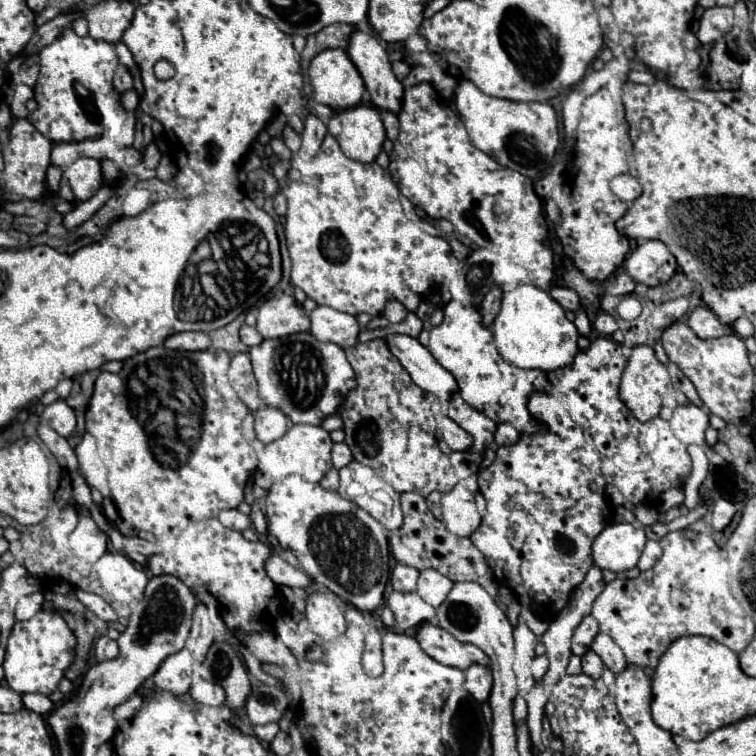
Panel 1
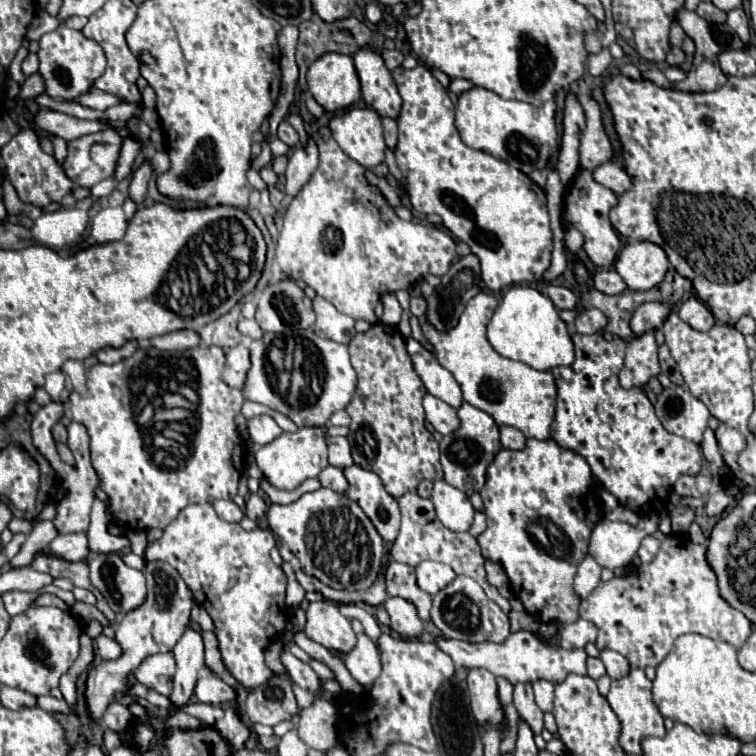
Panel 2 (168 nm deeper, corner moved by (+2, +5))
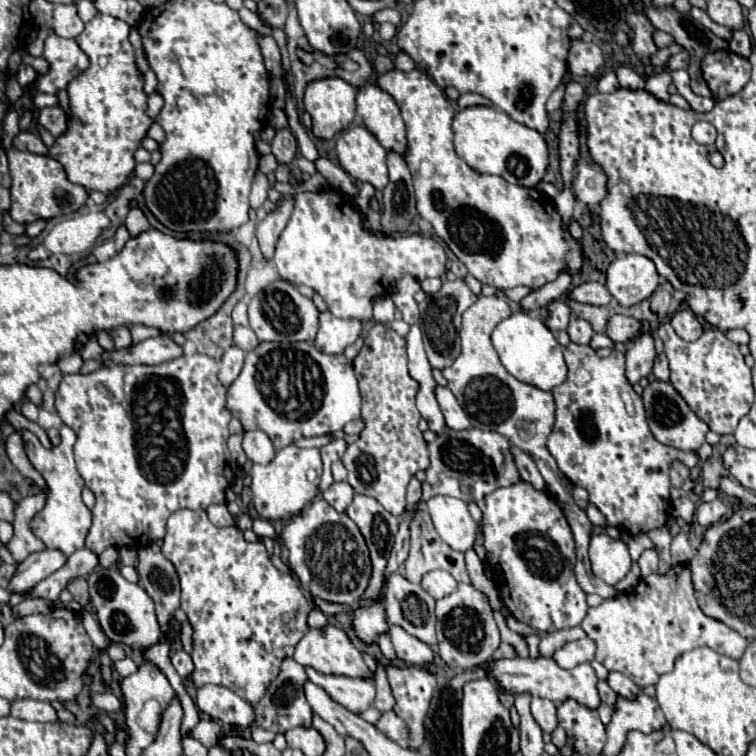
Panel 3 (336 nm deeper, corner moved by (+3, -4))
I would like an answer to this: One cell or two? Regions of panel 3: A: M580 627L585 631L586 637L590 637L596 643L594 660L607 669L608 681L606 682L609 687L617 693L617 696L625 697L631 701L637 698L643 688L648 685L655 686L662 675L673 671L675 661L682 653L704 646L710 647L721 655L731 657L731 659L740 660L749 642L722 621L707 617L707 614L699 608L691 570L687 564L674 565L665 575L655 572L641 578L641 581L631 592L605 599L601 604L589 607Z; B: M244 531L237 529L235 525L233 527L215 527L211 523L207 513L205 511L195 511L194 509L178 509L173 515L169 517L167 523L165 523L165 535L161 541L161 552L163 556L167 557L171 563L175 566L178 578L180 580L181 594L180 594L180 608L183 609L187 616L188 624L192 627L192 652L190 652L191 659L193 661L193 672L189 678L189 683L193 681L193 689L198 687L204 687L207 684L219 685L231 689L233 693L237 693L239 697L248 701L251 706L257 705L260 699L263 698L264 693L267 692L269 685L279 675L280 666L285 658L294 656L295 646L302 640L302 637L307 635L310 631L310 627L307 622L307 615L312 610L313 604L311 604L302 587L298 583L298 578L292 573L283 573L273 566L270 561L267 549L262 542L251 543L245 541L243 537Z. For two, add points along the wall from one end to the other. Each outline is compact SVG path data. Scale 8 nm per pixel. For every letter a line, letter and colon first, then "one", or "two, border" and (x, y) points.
A: two, border (608, 672), (622, 672), (641, 690)
B: one

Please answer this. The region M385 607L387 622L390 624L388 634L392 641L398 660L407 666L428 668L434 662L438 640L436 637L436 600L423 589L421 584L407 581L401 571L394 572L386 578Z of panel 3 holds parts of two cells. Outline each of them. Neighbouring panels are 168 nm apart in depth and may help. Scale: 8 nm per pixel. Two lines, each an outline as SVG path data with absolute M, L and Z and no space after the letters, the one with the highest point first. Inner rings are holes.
M401 571L394 572L386 578L385 607L387 622L390 625L398 625L409 635L420 639L429 646L437 647L436 637L436 600L423 589L421 584L407 581Z
M390 625L388 634L395 649L396 657L406 663L407 666L419 666L427 669L431 662L434 662L436 654L434 647L409 635L402 627Z

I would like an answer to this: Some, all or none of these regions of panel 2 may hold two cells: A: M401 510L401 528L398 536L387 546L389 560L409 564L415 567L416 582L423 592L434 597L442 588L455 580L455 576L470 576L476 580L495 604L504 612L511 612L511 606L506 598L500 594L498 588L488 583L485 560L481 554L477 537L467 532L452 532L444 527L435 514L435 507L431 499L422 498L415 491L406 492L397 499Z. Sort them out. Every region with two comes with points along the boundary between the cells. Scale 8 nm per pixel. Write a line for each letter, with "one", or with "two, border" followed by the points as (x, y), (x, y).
A: two, border (415, 567), (422, 560), (441, 561), (457, 574)

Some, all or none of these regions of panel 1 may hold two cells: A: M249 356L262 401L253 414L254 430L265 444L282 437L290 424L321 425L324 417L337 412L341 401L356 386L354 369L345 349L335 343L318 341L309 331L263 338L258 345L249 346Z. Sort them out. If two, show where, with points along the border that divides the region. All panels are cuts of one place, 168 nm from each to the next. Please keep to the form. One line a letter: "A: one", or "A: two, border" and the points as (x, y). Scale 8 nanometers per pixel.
A: two, border (262, 404), (269, 404), (282, 411), (290, 423)

